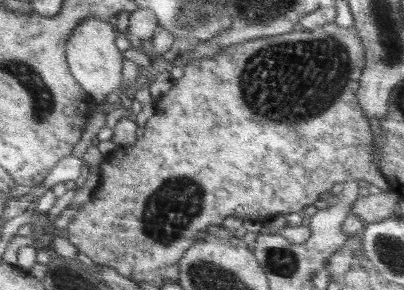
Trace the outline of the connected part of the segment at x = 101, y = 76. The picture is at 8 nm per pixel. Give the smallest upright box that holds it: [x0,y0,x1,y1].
[67,18,123,104]

